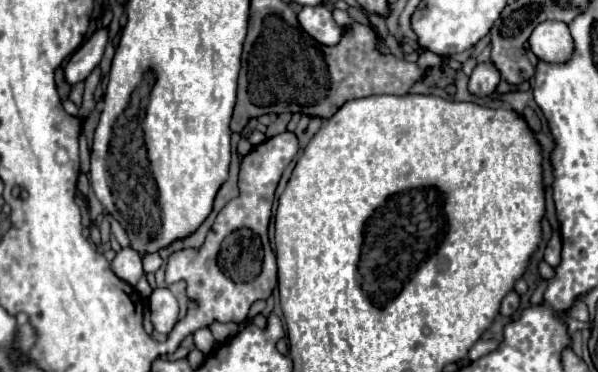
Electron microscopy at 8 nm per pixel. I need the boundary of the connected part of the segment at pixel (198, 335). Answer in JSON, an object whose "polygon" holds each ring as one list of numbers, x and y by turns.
{"polygon":[[207,327,197,329,195,335,193,335,193,339,195,339,195,347,197,347,203,355,207,355,207,353,213,349,215,339,213,339,213,335,211,335,211,331,209,331]]}

